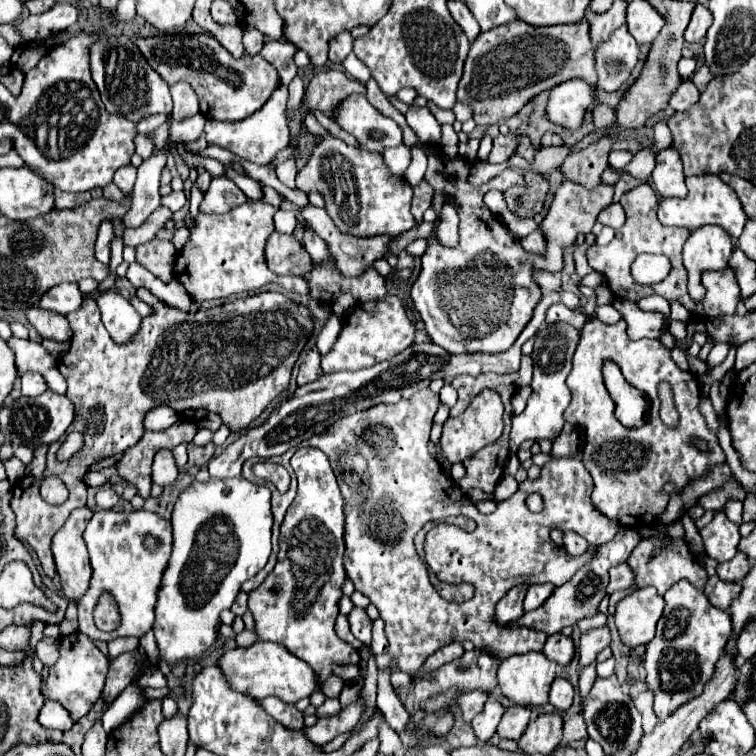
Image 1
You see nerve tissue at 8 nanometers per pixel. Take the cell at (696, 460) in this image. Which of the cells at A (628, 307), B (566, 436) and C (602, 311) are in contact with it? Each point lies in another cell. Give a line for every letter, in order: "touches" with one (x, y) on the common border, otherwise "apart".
A: touches (633, 339)
B: touches (580, 434)
C: touches (607, 323)

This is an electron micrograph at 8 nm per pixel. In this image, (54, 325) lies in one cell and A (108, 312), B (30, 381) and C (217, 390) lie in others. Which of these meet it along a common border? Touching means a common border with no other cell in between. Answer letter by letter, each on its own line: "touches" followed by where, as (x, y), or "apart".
A: apart
B: apart
C: touches (70, 328)

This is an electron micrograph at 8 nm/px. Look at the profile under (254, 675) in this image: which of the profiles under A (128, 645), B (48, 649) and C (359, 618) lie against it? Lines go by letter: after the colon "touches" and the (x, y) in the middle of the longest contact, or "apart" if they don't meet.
A: apart
B: apart
C: apart

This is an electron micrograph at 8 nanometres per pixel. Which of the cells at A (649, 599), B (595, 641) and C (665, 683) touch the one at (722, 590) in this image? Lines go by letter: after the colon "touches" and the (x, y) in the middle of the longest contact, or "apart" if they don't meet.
A: apart
B: apart
C: touches (712, 604)

